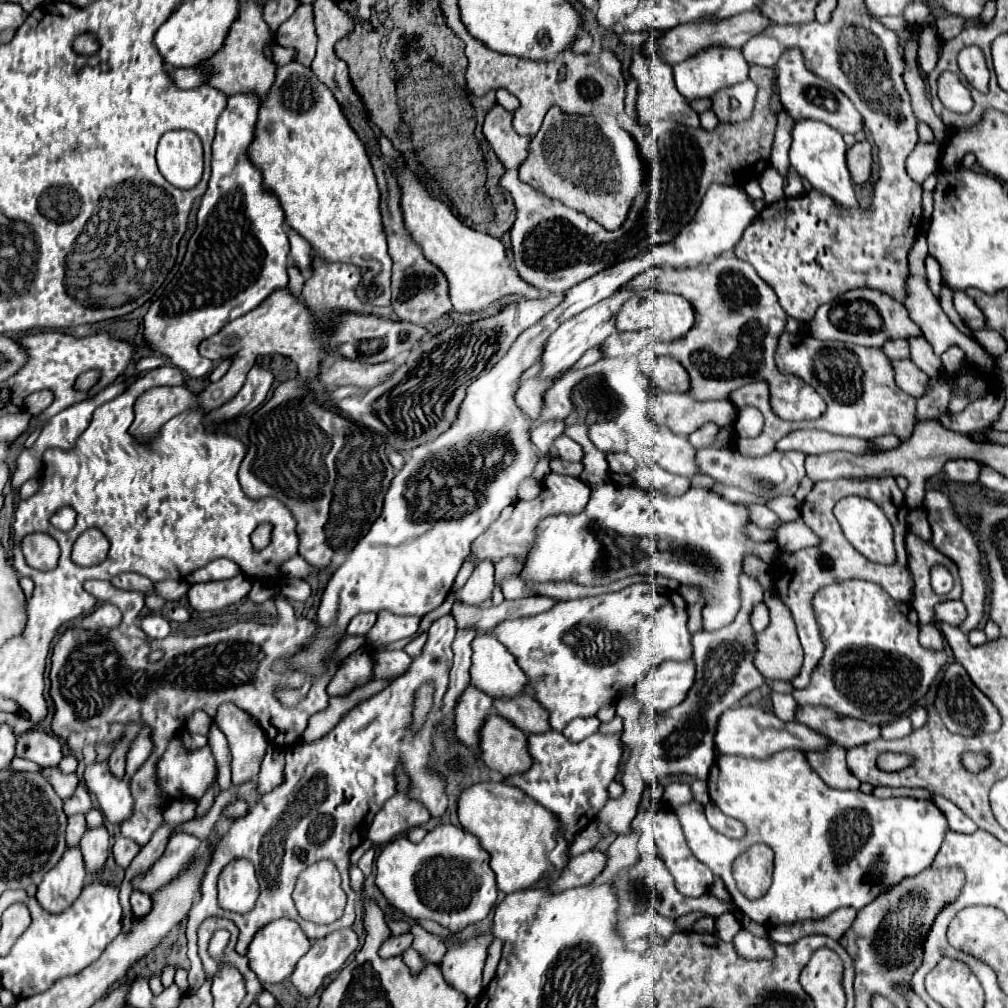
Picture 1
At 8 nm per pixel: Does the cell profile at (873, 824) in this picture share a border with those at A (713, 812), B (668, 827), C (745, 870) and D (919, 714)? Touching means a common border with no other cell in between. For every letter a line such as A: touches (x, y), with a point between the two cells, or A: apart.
A: touches (729, 816)
B: touches (689, 845)
C: touches (772, 871)
D: apart

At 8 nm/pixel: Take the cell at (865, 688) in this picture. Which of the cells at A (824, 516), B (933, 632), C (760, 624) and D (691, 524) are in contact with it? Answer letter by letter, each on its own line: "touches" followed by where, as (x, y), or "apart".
A: touches (819, 625)
B: touches (923, 645)
C: apart
D: apart

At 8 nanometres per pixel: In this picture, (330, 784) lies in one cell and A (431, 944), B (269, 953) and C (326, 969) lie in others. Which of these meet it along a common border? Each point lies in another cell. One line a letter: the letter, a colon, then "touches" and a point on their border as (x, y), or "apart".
A: apart
B: touches (274, 920)
C: touches (331, 932)

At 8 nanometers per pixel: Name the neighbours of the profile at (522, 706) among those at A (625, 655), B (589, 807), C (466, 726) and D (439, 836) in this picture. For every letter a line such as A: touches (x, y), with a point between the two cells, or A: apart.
A: touches (544, 707)
B: touches (539, 733)
C: touches (493, 706)
D: apart

